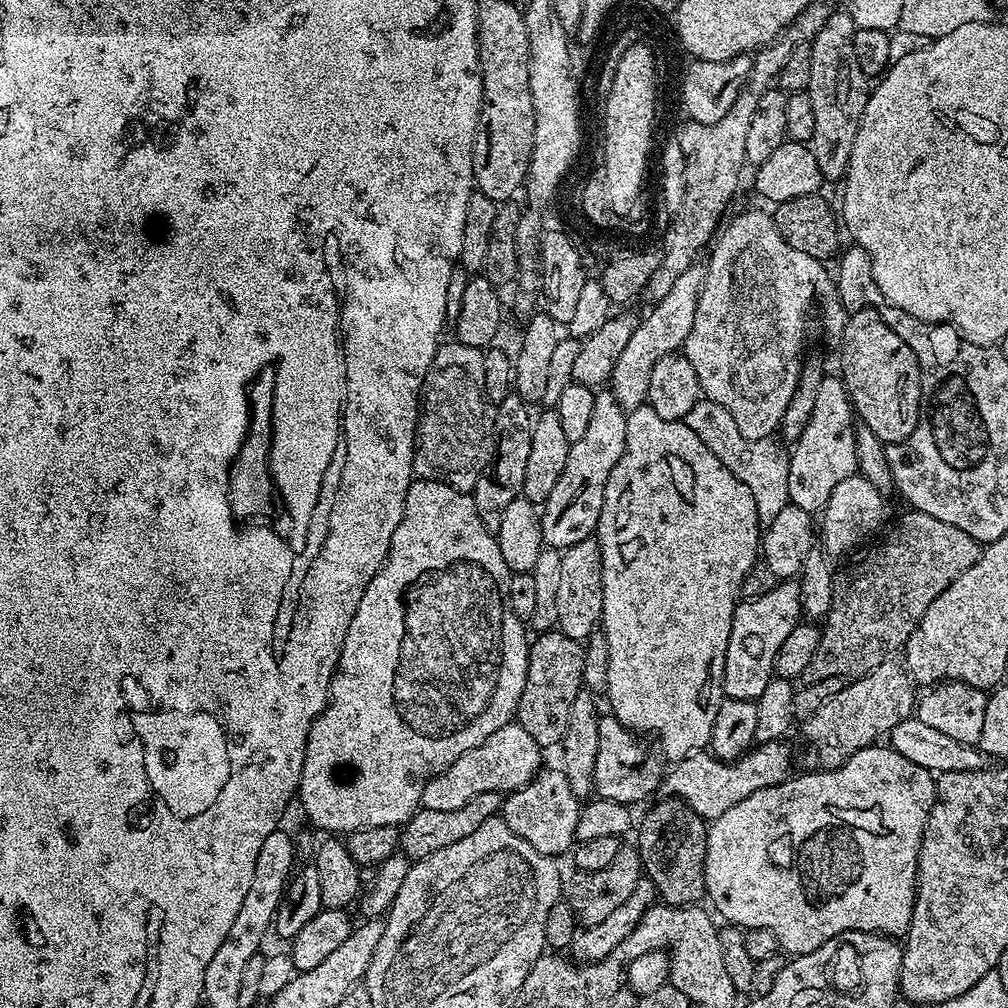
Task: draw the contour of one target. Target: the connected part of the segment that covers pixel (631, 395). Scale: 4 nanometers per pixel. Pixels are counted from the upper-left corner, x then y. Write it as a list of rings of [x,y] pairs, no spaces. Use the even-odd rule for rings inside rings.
[[[703,263],[692,264],[690,270],[685,270],[679,276],[678,282],[670,286],[666,298],[657,300],[651,305],[648,317],[645,315],[634,330],[634,334],[630,334],[630,342],[626,342],[626,346],[623,347],[622,354],[619,355],[618,362],[612,370],[610,381],[610,391],[616,395],[625,410],[640,408],[647,401],[650,372],[654,369],[654,364],[660,358],[679,353],[683,349],[690,334],[690,326],[694,324],[694,314],[698,310],[698,294],[702,290],[705,271]]]

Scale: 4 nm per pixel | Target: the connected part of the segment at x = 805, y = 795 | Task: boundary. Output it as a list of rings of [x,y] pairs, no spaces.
[[[873,746],[858,750],[847,760],[846,763],[838,765],[837,768],[829,768],[827,770],[815,770],[816,772],[808,772],[805,776],[799,774],[793,775],[791,778],[783,780],[781,784],[775,784],[769,788],[758,790],[754,794],[750,794],[750,798],[742,798],[742,802],[738,802],[738,806],[730,806],[730,810],[726,810],[726,814],[722,814],[722,818],[711,821],[708,824],[708,837],[706,838],[706,856],[704,858],[704,890],[707,899],[712,899],[712,904],[725,916],[727,923],[732,926],[739,926],[745,930],[749,928],[761,928],[762,930],[770,930],[770,934],[774,934],[774,938],[778,938],[781,949],[785,953],[792,956],[801,956],[802,954],[810,954],[814,950],[818,950],[818,946],[825,944],[830,938],[834,938],[843,932],[878,932],[882,936],[890,936],[900,938],[905,935],[912,921],[914,914],[914,902],[916,901],[916,871],[918,870],[918,854],[920,853],[920,843],[922,842],[922,834],[924,827],[928,821],[930,810],[936,801],[936,776],[928,772],[922,766],[918,766],[914,762],[910,762],[910,758],[902,758],[902,754],[898,754],[891,746]]]

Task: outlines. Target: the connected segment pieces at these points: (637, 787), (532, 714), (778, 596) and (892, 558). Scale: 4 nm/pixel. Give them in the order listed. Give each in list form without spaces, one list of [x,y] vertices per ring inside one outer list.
[[[611,714],[600,716],[598,722],[598,754],[594,757],[594,778],[592,779],[592,787],[599,799],[636,806],[639,800],[646,799],[655,788],[657,791],[661,787],[661,761],[655,755],[652,757],[648,753],[647,746],[640,740],[643,739],[631,728],[627,728],[622,722],[618,722],[616,716]]]
[[[558,630],[551,632],[539,633],[528,645],[528,669],[526,670],[526,686],[522,690],[522,698],[518,698],[518,706],[516,707],[515,723],[522,726],[522,730],[526,730],[526,734],[530,734],[530,738],[534,738],[534,742],[538,742],[541,749],[548,750],[548,747],[559,745],[566,734],[566,717],[570,714],[570,702],[574,702],[577,693],[582,690],[583,680],[583,654],[584,644],[574,638],[566,638],[566,634],[562,634]]]
[[[778,582],[770,594],[762,594],[762,598],[753,600],[741,599],[737,603],[724,663],[724,694],[727,699],[755,701],[759,698],[774,678],[774,658],[783,640],[801,620],[800,585],[796,582]]]
[[[915,510],[905,516],[873,552],[868,552],[857,564],[844,568],[832,577],[834,598],[822,624],[818,650],[802,670],[800,680],[806,684],[822,682],[822,678],[855,678],[899,653],[910,634],[918,626],[922,614],[930,610],[930,602],[961,576],[982,551],[980,541],[970,538],[966,530],[930,518]]]

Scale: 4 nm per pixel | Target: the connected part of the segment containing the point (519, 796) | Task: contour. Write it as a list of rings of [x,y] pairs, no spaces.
[[[544,766],[533,780],[526,782],[526,786],[517,792],[507,793],[502,804],[502,815],[506,826],[510,826],[510,830],[522,838],[522,842],[530,842],[538,854],[560,858],[564,851],[565,855],[573,847],[581,807],[581,797],[570,790],[570,782],[564,771],[559,767]]]

